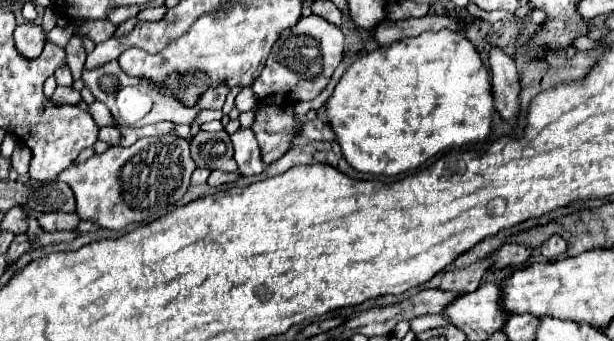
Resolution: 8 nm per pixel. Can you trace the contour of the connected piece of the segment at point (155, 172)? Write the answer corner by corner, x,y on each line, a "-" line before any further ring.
166,134
160,138
140,138
130,148
110,146
104,154
62,170
58,180
72,188
82,220
92,220
108,230
122,230
176,204
186,194
194,168
188,140

